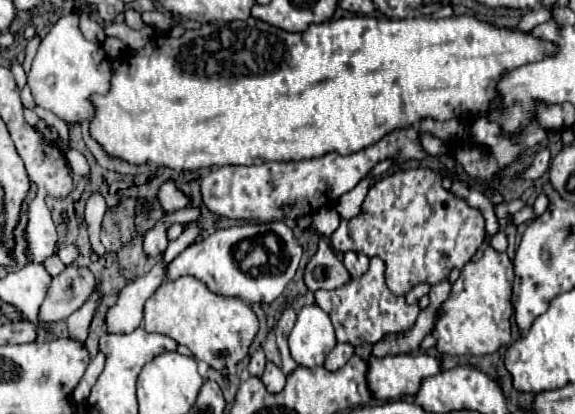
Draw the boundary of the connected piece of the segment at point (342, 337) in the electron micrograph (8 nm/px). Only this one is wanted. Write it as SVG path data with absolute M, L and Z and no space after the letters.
M379 257L371 259L369 271L361 277L351 279L339 289L333 291L317 291L315 293L315 303L329 313L337 341L339 343L349 343L353 347L361 347L365 343L375 345L383 341L387 335L401 335L413 329L413 321L419 315L419 305L409 305L403 295L395 295L389 291L385 283L385 261Z

